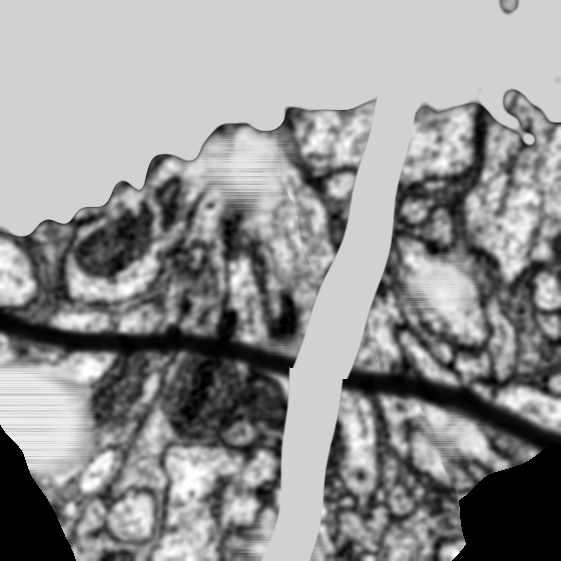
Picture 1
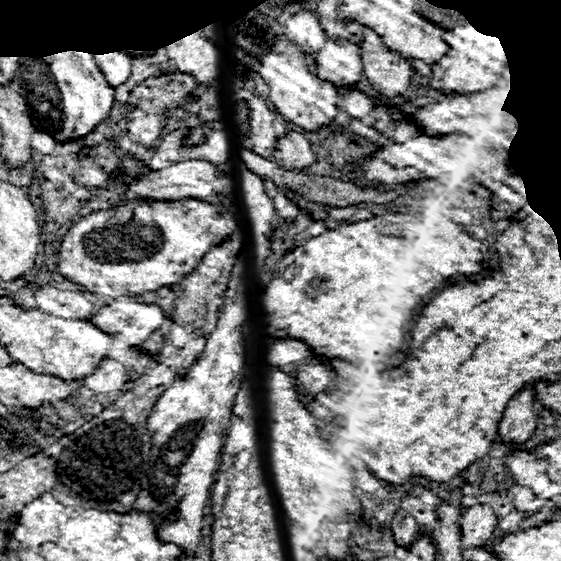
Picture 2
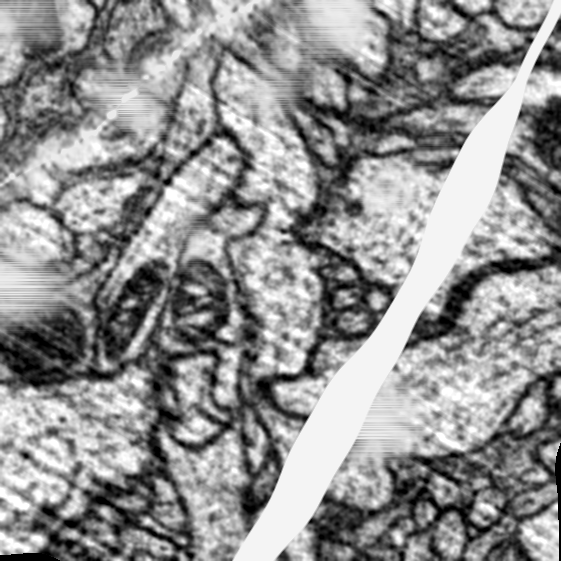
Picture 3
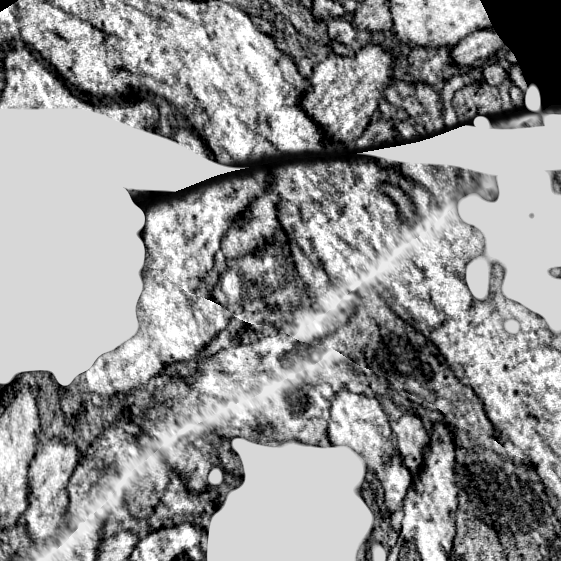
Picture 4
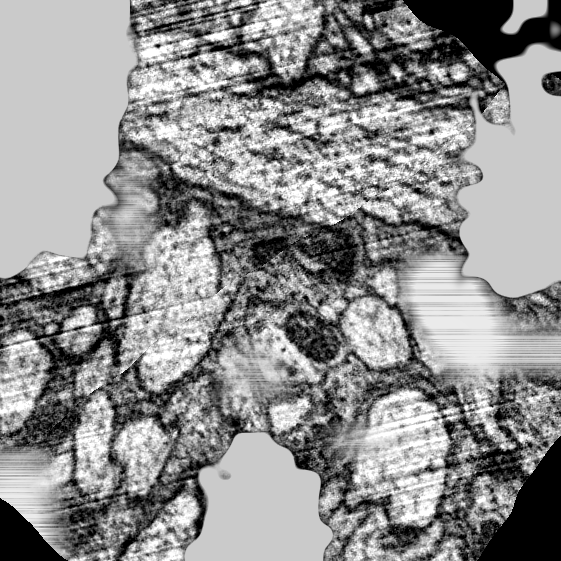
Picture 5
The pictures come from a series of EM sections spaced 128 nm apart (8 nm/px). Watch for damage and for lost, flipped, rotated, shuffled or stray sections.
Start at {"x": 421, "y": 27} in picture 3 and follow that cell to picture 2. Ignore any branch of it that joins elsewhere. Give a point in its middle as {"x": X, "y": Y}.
{"x": 388, "y": 72}

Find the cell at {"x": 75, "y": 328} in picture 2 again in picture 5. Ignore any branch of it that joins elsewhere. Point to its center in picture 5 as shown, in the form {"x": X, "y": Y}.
{"x": 375, "y": 331}

